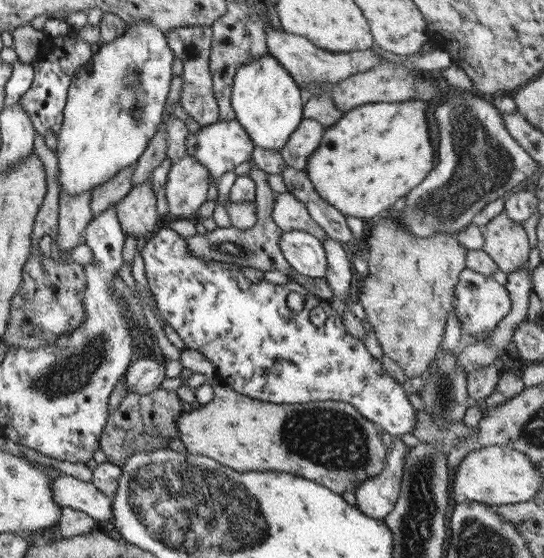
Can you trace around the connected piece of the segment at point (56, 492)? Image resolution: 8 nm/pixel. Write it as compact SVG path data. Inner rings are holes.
M59 474L49 487L58 507L66 506L84 512L96 524L112 520L111 498L104 497L91 482Z

